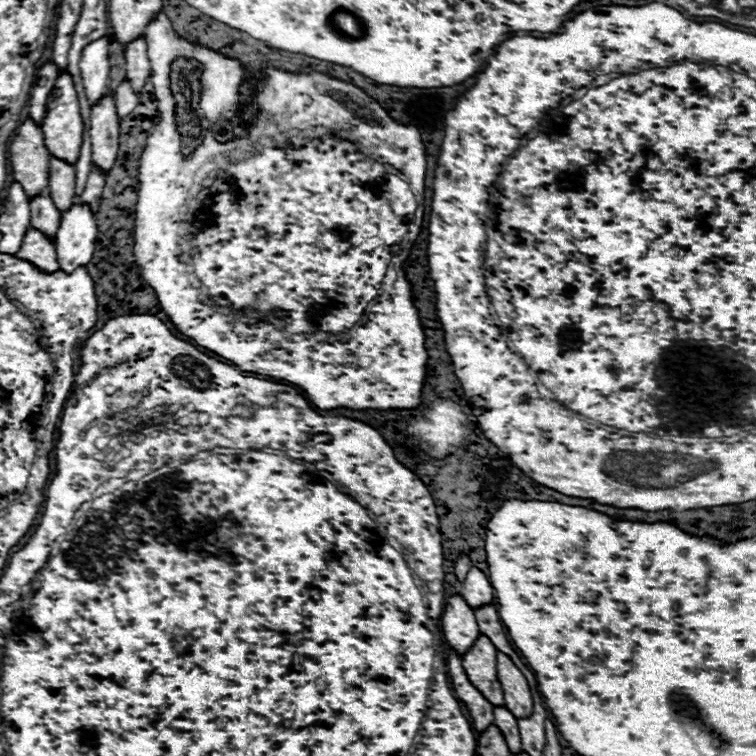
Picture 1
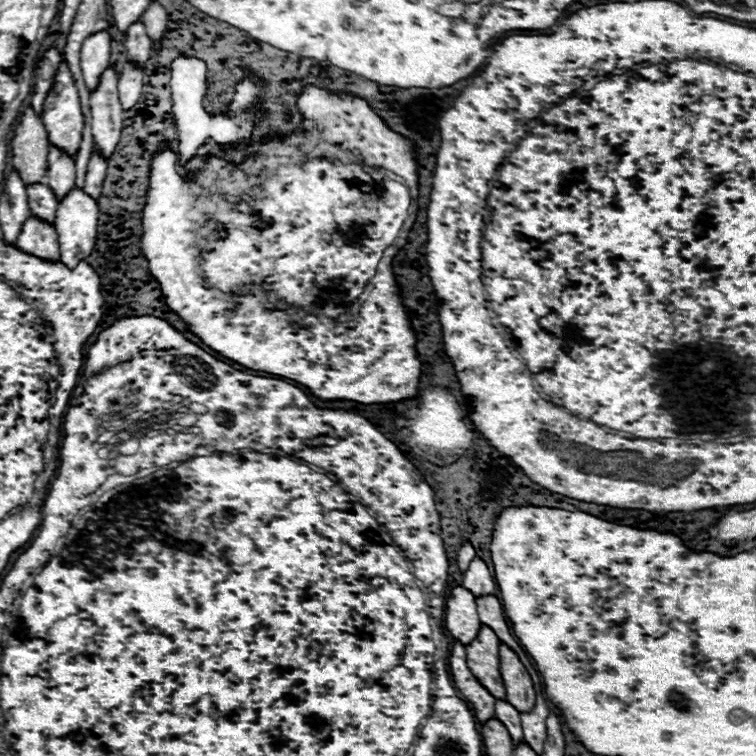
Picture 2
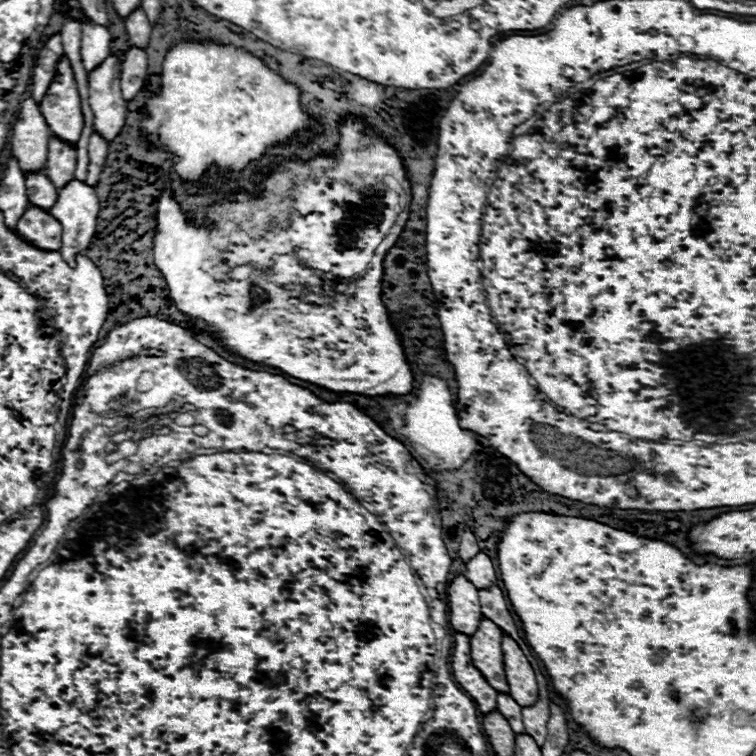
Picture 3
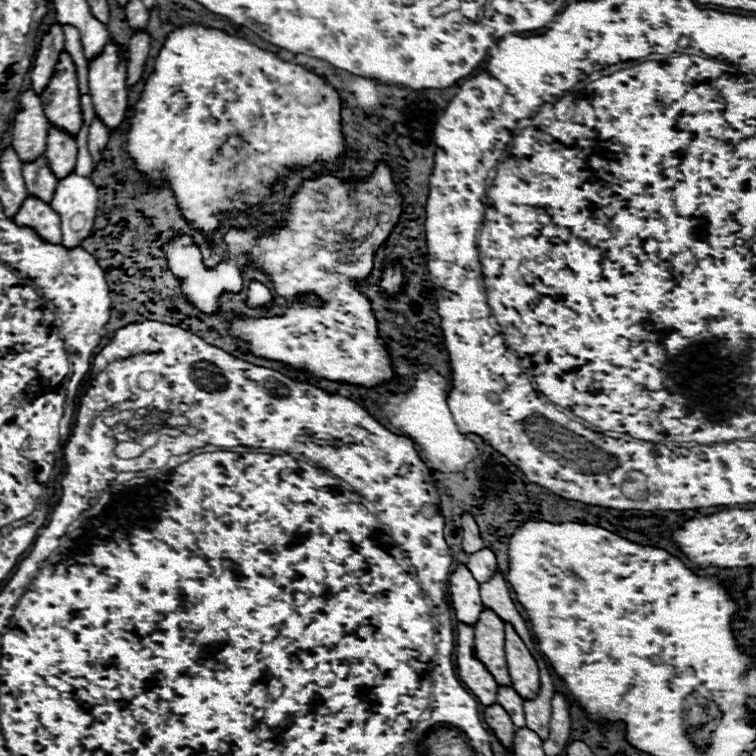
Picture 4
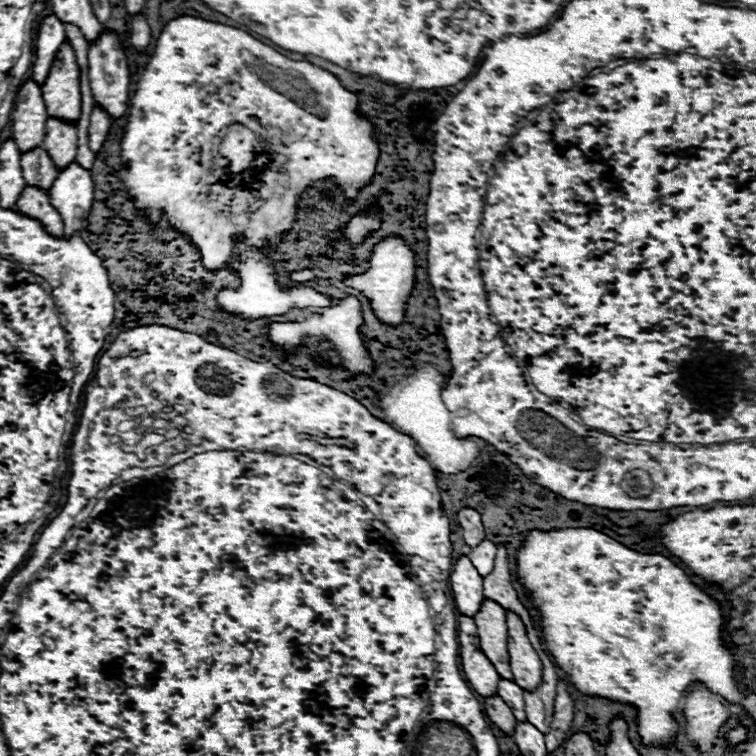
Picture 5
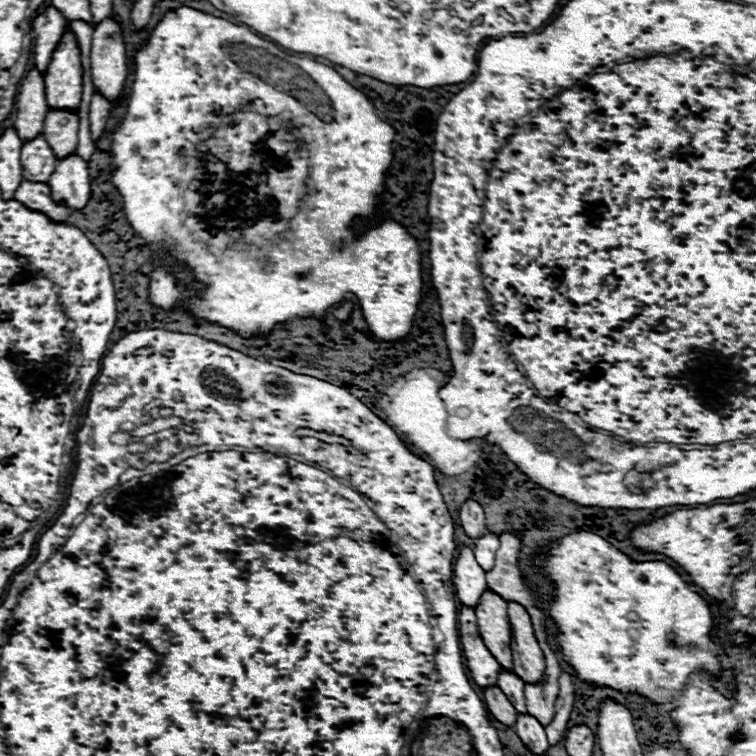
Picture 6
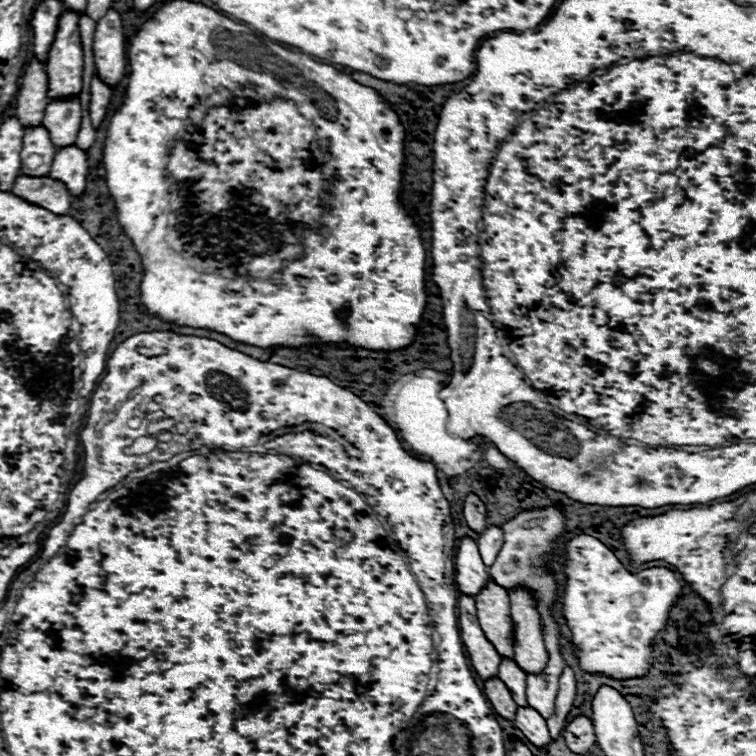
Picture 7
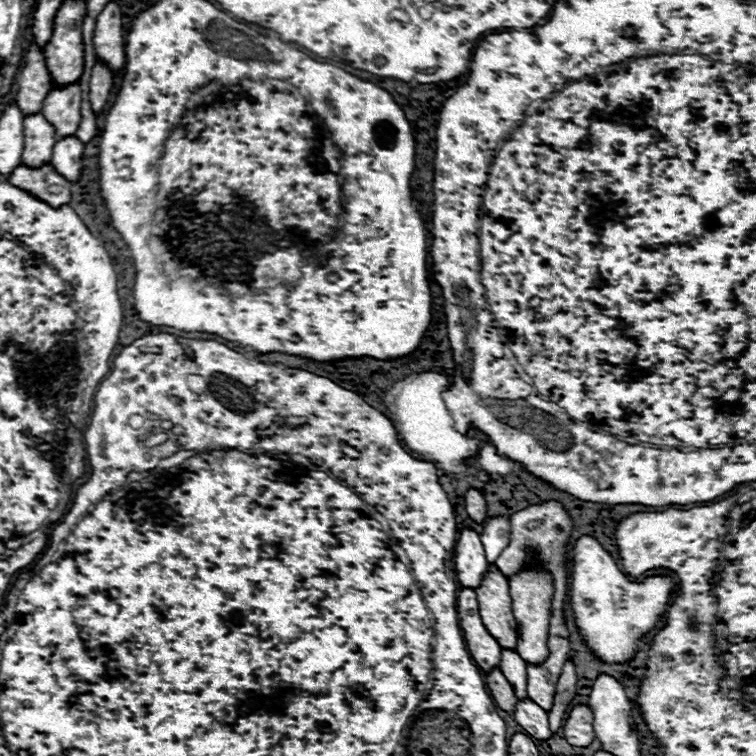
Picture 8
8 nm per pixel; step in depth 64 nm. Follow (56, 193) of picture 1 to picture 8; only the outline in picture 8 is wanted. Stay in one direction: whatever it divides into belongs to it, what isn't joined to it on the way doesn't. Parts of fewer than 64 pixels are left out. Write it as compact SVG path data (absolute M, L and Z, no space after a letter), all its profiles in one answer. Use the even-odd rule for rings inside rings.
M66 84L66 86L54 86L50 88L48 96L42 104L42 114L52 120L52 126L56 126L56 136L68 136L78 130L80 124L80 102L82 92L80 84Z

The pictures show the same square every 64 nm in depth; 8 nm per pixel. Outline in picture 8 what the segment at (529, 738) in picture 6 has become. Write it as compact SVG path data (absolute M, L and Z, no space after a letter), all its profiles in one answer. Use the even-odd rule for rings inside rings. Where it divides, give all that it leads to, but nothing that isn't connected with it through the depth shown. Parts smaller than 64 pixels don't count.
M530 698L516 702L514 720L524 728L526 734L530 734L536 740L548 740L552 736L552 730L550 730L550 724L548 724L548 712L542 710Z

